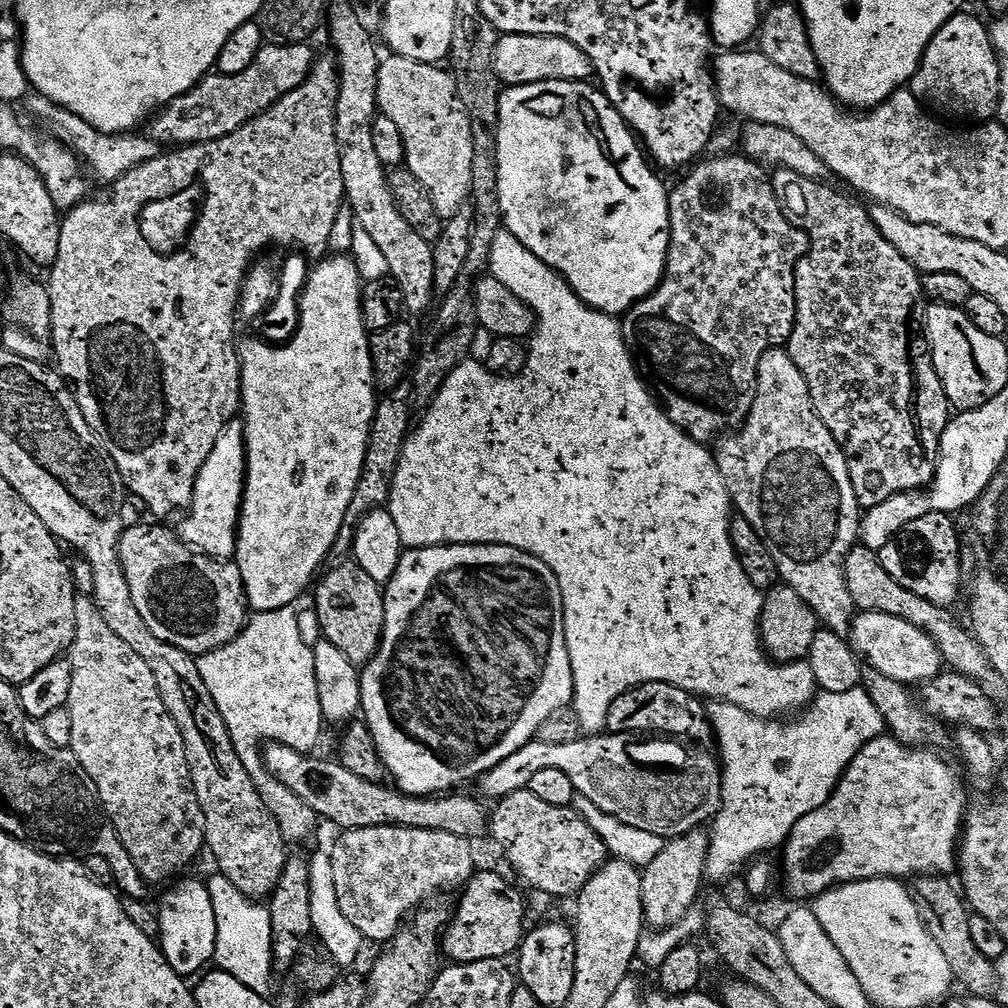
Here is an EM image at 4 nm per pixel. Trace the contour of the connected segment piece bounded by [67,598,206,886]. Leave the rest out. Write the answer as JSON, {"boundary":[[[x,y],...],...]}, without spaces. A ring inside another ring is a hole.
{"boundary":[[[80,598],[76,602],[76,637],[70,649],[70,659],[72,677],[67,709],[73,722],[72,753],[78,762],[82,762],[82,770],[94,778],[104,812],[122,846],[126,846],[134,866],[138,866],[138,874],[142,874],[149,885],[167,885],[181,875],[179,872],[183,868],[190,867],[196,855],[206,848],[206,818],[202,806],[198,806],[198,794],[194,790],[182,734],[174,718],[170,718],[162,694],[158,694],[158,682],[154,682],[150,666],[146,666],[146,662],[142,662],[142,658],[138,658],[138,654],[134,654],[134,650],[110,630],[110,626],[106,626],[90,598]]]}

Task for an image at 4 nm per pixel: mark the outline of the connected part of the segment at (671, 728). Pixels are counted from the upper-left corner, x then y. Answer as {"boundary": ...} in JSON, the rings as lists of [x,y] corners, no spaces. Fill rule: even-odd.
{"boundary":[[[666,682],[639,684],[614,698],[606,728],[612,734],[655,734],[660,738],[683,738],[688,742],[711,741],[714,736],[705,701]]]}

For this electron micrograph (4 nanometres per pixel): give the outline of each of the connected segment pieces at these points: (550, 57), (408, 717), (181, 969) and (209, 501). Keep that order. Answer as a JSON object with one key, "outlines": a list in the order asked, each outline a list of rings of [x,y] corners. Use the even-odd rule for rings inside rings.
{"outlines":[[[[530,34],[501,35],[496,47],[496,73],[501,85],[517,88],[523,84],[546,82],[547,80],[593,79],[592,63],[574,42],[557,36],[531,36]]],[[[437,544],[435,548],[414,548],[405,551],[404,557],[398,562],[398,570],[394,570],[394,578],[383,589],[384,594],[384,637],[380,639],[380,648],[374,654],[374,658],[369,664],[363,665],[360,672],[361,684],[361,706],[363,723],[367,724],[372,732],[372,740],[376,744],[378,754],[382,758],[387,775],[390,777],[391,783],[395,785],[399,791],[405,796],[427,796],[435,797],[437,794],[448,794],[459,784],[464,784],[467,780],[472,782],[479,781],[480,777],[486,775],[490,770],[494,770],[494,766],[498,766],[498,762],[506,762],[506,758],[510,758],[510,754],[514,754],[514,750],[522,750],[522,746],[526,746],[531,740],[537,739],[540,734],[542,722],[546,722],[546,718],[550,718],[550,714],[558,714],[558,710],[569,707],[572,703],[572,695],[574,694],[574,674],[570,666],[570,650],[566,642],[566,630],[564,629],[564,607],[562,606],[562,590],[558,586],[558,578],[554,574],[554,570],[550,570],[550,566],[546,566],[546,562],[542,562],[538,558],[534,558],[530,554],[526,554],[522,550],[518,550],[514,546],[502,546],[501,544]]],[[[179,879],[171,885],[158,905],[160,934],[158,943],[168,965],[180,976],[201,973],[213,961],[217,946],[217,916],[207,885],[201,880]]],[[[243,423],[225,426],[210,450],[210,458],[202,466],[194,486],[190,511],[183,517],[178,535],[197,553],[216,560],[231,561],[236,555],[236,529],[240,527],[240,507],[244,501],[244,476],[248,473],[248,459],[244,445]],[[188,516],[188,517],[187,517]]]]}

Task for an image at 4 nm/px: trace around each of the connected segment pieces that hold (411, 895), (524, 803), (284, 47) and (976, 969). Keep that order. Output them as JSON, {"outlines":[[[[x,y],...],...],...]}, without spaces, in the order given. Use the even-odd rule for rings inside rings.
{"outlines":[[[[350,828],[343,833],[344,836],[333,848],[330,848],[332,865],[334,866],[334,890],[338,893],[338,906],[342,906],[342,914],[346,914],[346,919],[354,925],[354,930],[358,930],[364,935],[365,941],[384,940],[391,941],[392,937],[400,931],[400,925],[409,919],[431,896],[436,896],[439,892],[452,892],[463,889],[468,881],[472,879],[477,871],[476,856],[472,853],[473,841],[467,836],[458,834],[446,834],[438,830],[418,830],[417,828]]],[[[533,792],[505,796],[490,812],[490,836],[500,843],[508,864],[529,884],[548,896],[575,897],[609,859],[608,847],[577,812],[546,806]]],[[[307,43],[268,44],[261,48],[258,58],[254,58],[242,74],[205,76],[186,94],[174,98],[151,117],[146,128],[147,135],[162,146],[187,146],[205,144],[226,138],[226,134],[234,134],[234,130],[258,118],[283,96],[290,94],[290,90],[298,90],[298,86],[306,82],[314,63],[314,55],[308,47]]],[[[919,876],[915,879],[914,887],[915,895],[917,899],[924,905],[924,909],[921,911],[923,918],[923,924],[926,926],[931,937],[934,938],[934,942],[938,943],[938,946],[942,949],[942,954],[946,957],[946,962],[950,965],[953,981],[963,988],[969,995],[974,996],[987,996],[993,997],[996,993],[997,986],[997,972],[995,961],[986,958],[984,954],[978,952],[975,949],[974,942],[971,941],[969,918],[971,916],[970,910],[965,902],[961,893],[949,883],[950,880],[947,877],[934,876]]]]}

